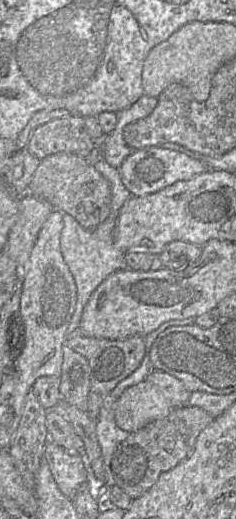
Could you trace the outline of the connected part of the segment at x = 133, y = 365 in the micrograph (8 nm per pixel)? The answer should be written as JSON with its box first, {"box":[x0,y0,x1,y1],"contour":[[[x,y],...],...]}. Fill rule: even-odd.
{"box":[66,328,146,423],"contour":[[[77,328],[70,335],[67,335],[66,344],[86,358],[90,366],[90,390],[86,413],[96,423],[105,398],[120,381],[132,374],[141,364],[146,349],[145,337],[133,336],[121,340],[86,337]]]}

